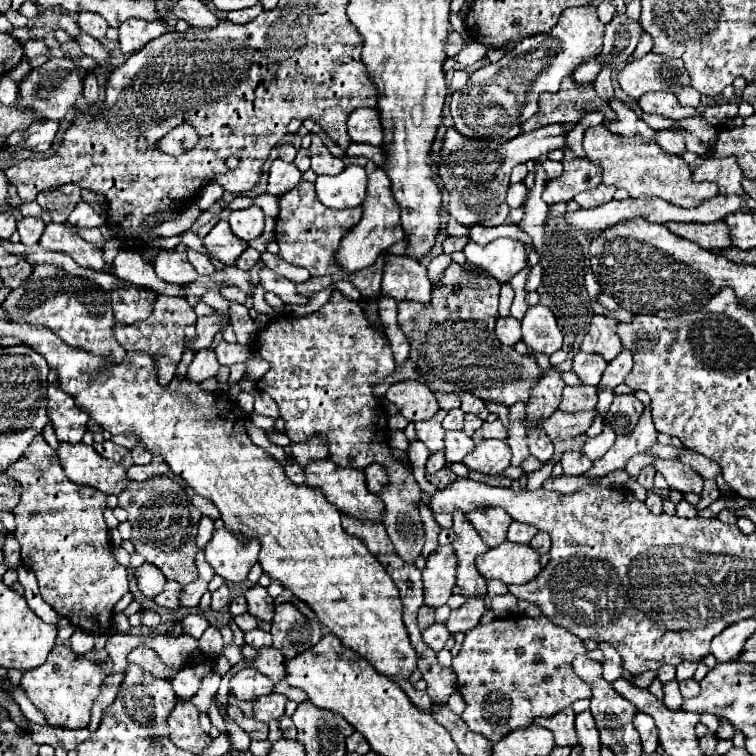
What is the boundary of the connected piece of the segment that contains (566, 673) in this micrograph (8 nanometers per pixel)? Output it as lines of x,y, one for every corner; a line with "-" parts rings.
522,615
510,619
494,619
488,625
480,623
472,631
468,631
460,653
452,661
452,667
458,675
458,691
466,701
466,711
462,713
462,719
466,721
468,729
496,743
508,733
532,725
534,717
552,717
578,699
590,699
590,685
578,679
572,669
572,661
580,653
586,653
584,641
564,627
550,623
550,619
542,615
536,619

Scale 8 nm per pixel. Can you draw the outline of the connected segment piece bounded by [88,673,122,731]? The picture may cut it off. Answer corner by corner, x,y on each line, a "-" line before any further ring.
110,673
110,675
102,681
100,695
96,697
94,707
92,707
92,719
90,719
90,725
88,725
90,731
96,731
96,729
98,729
100,719
102,719
102,713
104,713
106,707
112,705
112,701
116,699
116,693
118,693
120,683
122,683
122,673

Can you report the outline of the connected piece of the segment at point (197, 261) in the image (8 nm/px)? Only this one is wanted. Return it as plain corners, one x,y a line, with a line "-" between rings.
186,249
186,253
188,253
190,263
194,265
194,269
196,269
200,275
212,275
212,273
214,273
214,265
210,263
210,259
208,259
206,255
196,253
196,251
192,251
192,249

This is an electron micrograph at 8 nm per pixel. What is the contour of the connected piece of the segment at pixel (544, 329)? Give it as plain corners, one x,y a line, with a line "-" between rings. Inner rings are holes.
544,305
528,307
522,321
522,341
534,353
552,355
562,347
562,331
556,325
552,311

